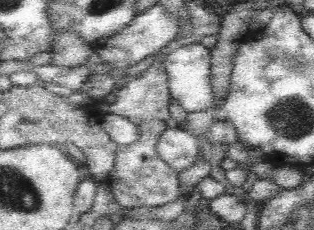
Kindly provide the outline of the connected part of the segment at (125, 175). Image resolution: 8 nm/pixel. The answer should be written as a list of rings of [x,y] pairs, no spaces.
[[[151,118],[139,125],[139,137],[125,147],[118,147],[114,168],[110,171],[107,184],[122,208],[137,206],[162,206],[180,197],[180,181],[178,173],[166,164],[156,152],[158,138],[167,126],[165,121]]]

